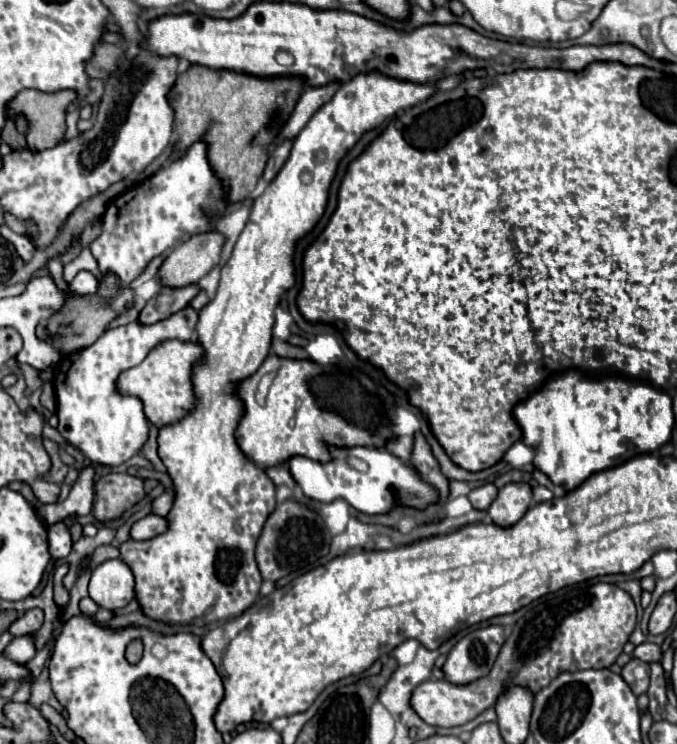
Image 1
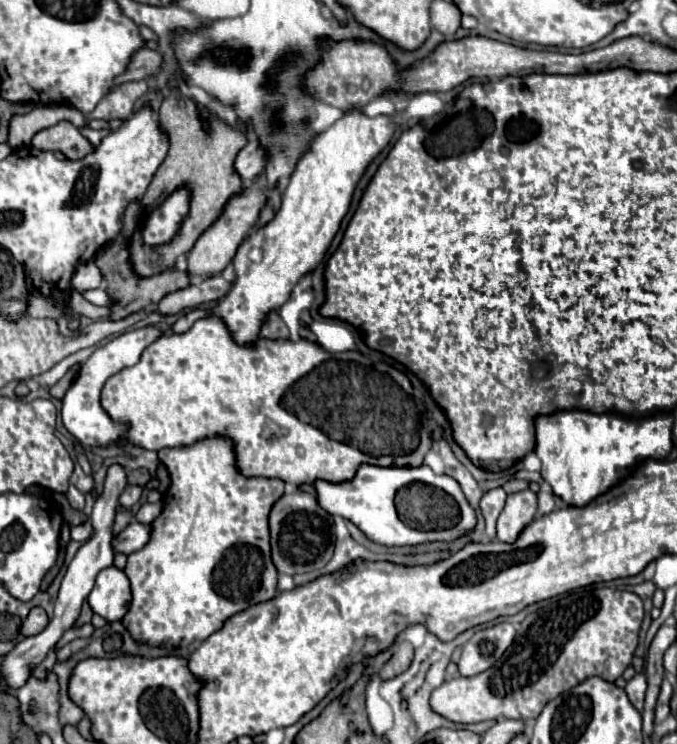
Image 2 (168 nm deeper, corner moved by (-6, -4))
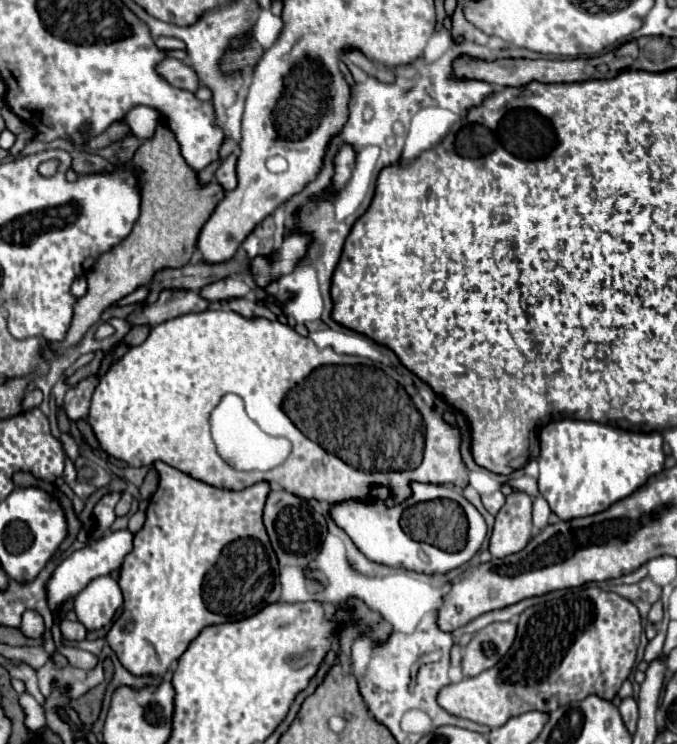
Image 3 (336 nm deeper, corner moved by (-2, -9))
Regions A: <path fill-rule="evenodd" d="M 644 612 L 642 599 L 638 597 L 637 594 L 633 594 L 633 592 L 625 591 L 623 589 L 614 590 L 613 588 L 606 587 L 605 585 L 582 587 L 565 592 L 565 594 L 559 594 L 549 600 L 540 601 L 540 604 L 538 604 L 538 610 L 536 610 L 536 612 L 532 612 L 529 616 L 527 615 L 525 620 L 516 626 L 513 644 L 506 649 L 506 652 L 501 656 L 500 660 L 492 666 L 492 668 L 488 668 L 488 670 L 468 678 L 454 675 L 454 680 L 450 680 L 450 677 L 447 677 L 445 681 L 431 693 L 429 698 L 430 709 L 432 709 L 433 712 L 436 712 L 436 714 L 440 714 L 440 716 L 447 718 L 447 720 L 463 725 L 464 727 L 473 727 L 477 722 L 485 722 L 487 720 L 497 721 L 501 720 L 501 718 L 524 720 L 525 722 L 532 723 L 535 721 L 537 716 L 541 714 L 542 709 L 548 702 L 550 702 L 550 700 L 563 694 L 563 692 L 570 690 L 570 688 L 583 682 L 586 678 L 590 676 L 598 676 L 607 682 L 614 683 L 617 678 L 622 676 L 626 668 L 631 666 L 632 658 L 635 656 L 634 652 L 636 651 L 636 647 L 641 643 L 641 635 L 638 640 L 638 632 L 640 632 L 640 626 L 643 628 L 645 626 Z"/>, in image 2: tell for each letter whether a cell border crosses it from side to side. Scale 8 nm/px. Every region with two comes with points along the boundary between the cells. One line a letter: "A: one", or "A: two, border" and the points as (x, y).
A: one

